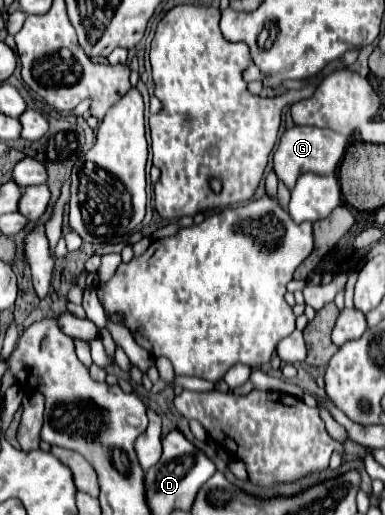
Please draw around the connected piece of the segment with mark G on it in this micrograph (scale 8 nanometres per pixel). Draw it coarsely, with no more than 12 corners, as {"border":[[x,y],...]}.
{"border":[[291,127],[273,171],[293,189],[303,173],[333,175],[347,147],[341,133]]}

